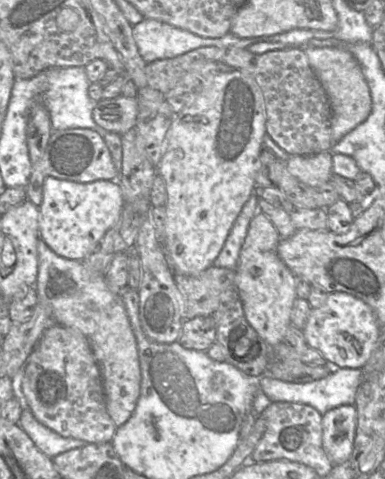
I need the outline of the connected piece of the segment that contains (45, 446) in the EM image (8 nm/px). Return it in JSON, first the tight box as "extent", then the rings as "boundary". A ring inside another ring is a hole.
{"extent":[19,406,87,459],"boundary":[[[23,406],[19,425],[31,438],[36,447],[51,459],[61,453],[84,447],[87,444],[83,440],[63,437],[49,429],[34,417],[26,406]]]}

